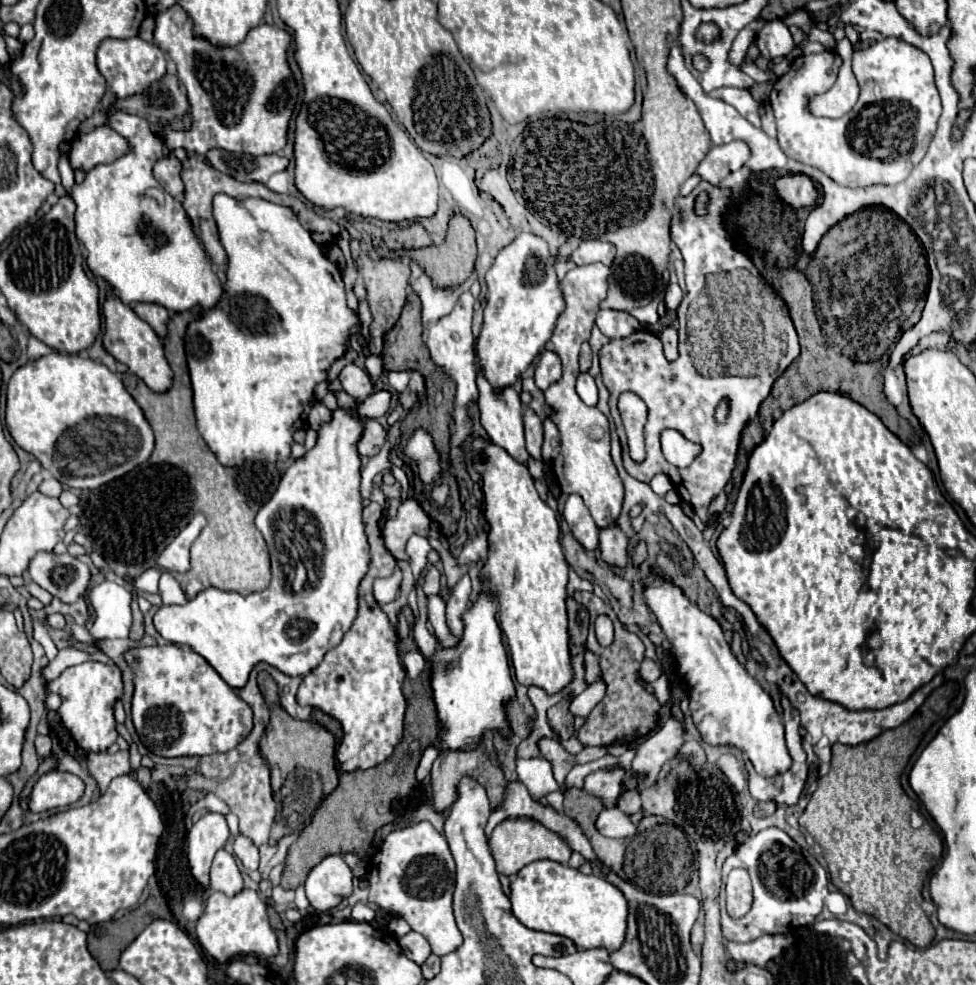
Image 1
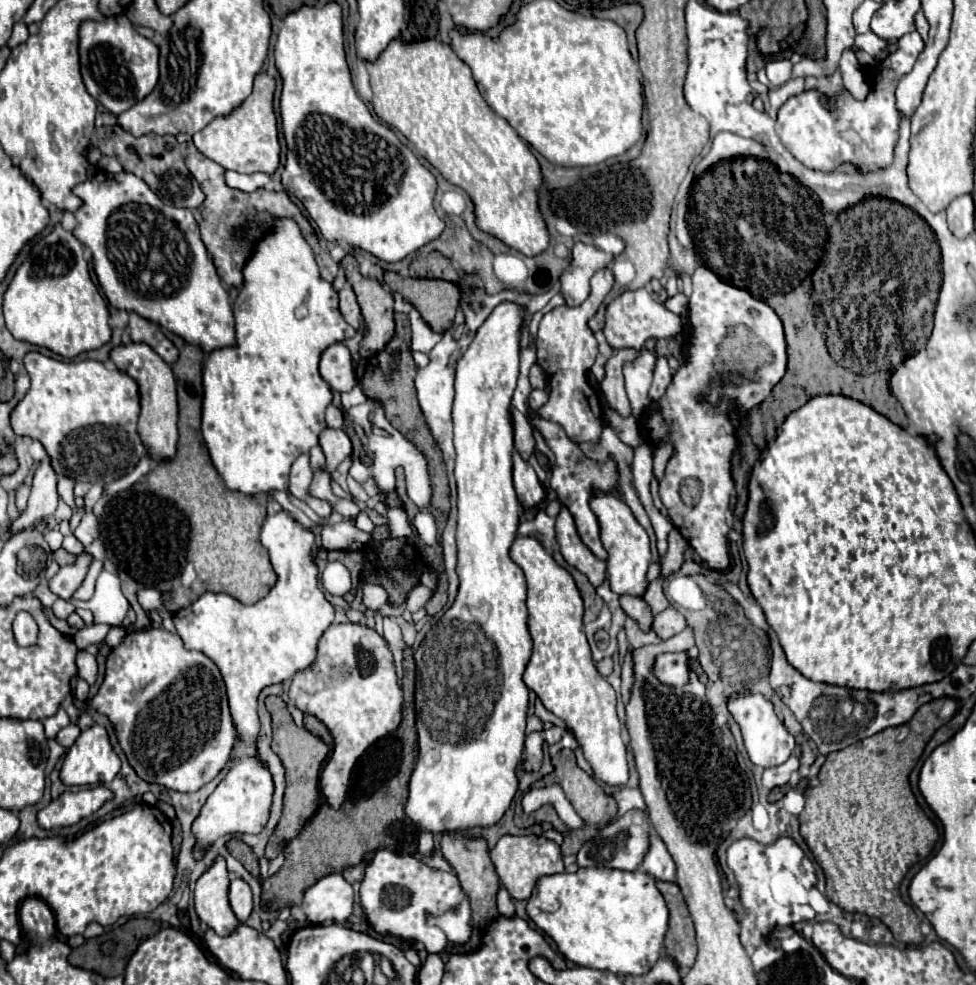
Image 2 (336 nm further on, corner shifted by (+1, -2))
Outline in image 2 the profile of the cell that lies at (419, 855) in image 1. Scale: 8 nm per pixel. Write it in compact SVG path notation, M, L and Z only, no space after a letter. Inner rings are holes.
M377 850L361 882L361 906L375 932L381 936L423 942L427 952L433 954L445 950L447 936L441 928L427 924L427 914L447 912L461 896L463 890L453 872L431 870L425 862L409 854L393 854L391 850Z

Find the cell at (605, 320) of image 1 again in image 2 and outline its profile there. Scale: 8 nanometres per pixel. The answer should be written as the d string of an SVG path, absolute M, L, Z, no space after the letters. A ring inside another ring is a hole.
M639 288L633 292L623 292L607 306L603 332L613 350L623 350L623 348L641 350L649 338L667 338L667 336L675 336L681 330L683 330L681 318L669 312L663 304L655 302L645 288Z

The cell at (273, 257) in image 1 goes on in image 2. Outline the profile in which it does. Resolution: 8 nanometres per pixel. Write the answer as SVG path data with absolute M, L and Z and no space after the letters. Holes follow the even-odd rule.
M277 220L275 230L257 244L243 276L245 284L233 306L237 346L211 352L203 366L205 396L201 432L227 488L253 496L259 492L287 490L289 470L295 458L319 444L319 434L327 428L325 408L331 404L331 388L317 368L319 356L327 346L351 338L355 328L343 320L337 292L321 278L313 250L293 220Z

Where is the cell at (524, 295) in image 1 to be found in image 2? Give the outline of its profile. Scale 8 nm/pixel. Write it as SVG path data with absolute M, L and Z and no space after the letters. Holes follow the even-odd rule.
M511 302L499 304L491 316L485 320L485 324L477 330L475 340L469 344L467 352L457 364L457 378L455 378L455 402L453 402L453 426L455 426L455 480L457 480L457 576L459 576L459 592L453 602L453 606L439 618L439 622L427 632L423 644L415 650L415 662L417 662L417 692L415 692L415 712L417 712L417 734L419 734L419 758L417 766L411 774L409 784L409 800L405 804L407 818L413 820L419 832L431 832L435 836L441 836L445 832L467 832L475 826L491 828L495 826L505 810L511 806L511 800L517 792L517 776L515 770L519 766L521 754L523 754L523 742L525 742L525 718L529 708L529 688L523 682L523 672L529 664L529 658L533 654L533 640L527 626L527 606L525 606L525 574L523 570L509 558L509 548L513 540L517 538L519 528L519 500L513 488L511 480L511 456L513 456L513 422L511 422L511 396L517 384L519 376L519 336L521 336L521 322L525 318L523 308Z

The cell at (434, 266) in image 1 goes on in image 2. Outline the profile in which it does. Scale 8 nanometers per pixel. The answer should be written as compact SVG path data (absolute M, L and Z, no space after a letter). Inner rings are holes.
M385 272L385 284L399 292L431 326L433 332L447 332L453 326L459 308L461 290L447 280L403 278L395 272Z

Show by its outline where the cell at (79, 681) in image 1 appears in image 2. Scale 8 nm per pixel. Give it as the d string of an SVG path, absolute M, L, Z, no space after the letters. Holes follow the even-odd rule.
M95 724L77 738L73 748L69 748L59 778L65 786L107 784L119 770L121 762L109 744L105 728Z

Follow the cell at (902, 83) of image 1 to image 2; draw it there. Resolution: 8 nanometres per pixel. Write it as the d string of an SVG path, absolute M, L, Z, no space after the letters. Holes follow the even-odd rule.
M917 30L901 36L897 52L889 56L889 60L881 62L877 72L869 72L871 92L867 100L855 100L847 90L839 96L839 110L829 112L821 106L817 92L803 92L787 104L781 106L777 114L777 134L785 148L805 166L815 170L833 172L841 162L857 164L861 172L871 172L873 168L883 168L893 160L893 148L897 142L899 116L895 108L895 84L901 74L913 68L919 52L923 48L923 38ZM883 70L889 70L889 82L883 82Z

